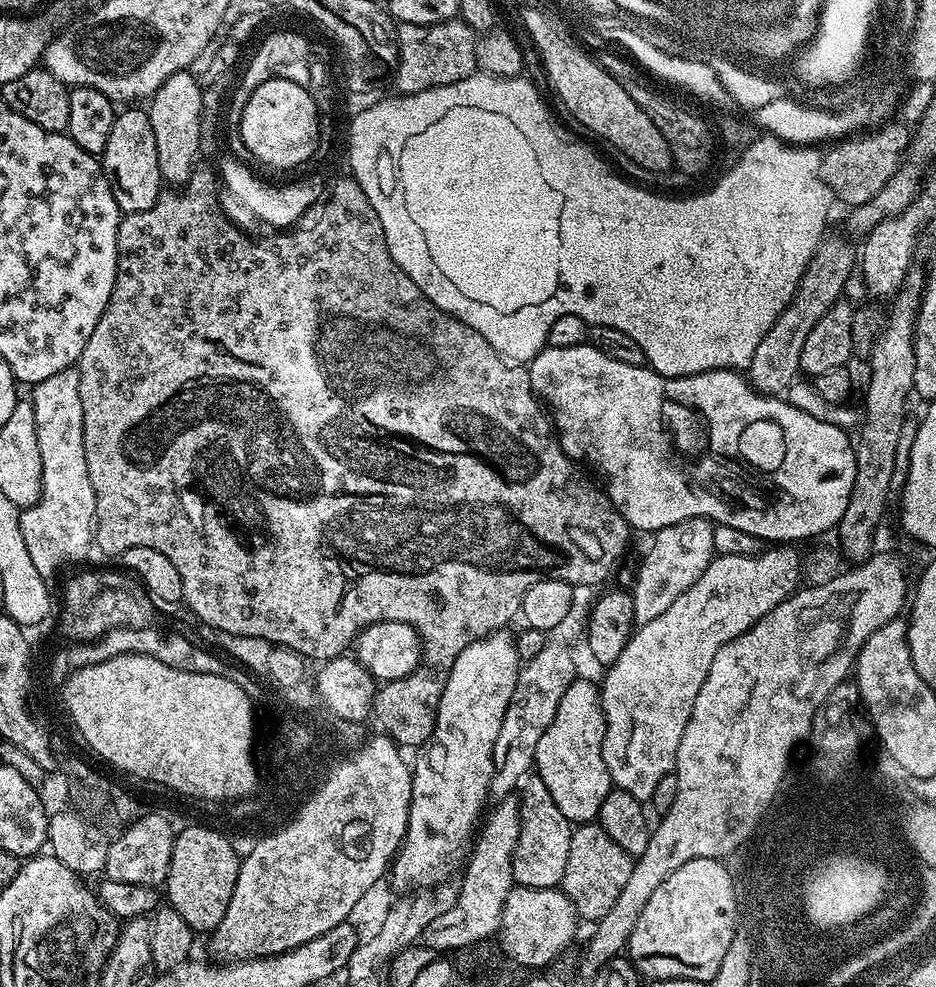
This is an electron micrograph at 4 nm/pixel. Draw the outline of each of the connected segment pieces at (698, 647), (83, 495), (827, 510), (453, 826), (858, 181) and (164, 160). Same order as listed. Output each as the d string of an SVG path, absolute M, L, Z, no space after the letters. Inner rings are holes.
M768 546L754 556L717 555L710 566L706 566L702 578L698 578L666 614L658 614L658 618L639 625L629 635L628 645L613 664L607 665L605 672L608 673L598 684L604 711L602 758L615 787L638 801L648 802L654 794L654 786L658 786L662 778L673 775L682 730L686 730L694 698L698 698L698 690L702 690L702 682L706 682L714 654L718 654L723 644L750 630L750 626L801 587L800 556L792 548L795 547Z
M64 368L31 389L38 454L42 458L42 490L36 504L19 513L20 534L34 570L45 582L59 568L76 564L94 548L96 495L88 477L84 449L84 411L78 394L79 371Z
M587 342L565 348L546 346L531 360L527 369L533 392L550 409L562 450L574 461L585 460L586 463L593 464L604 475L603 483L606 485L609 500L616 507L616 512L622 514L629 529L636 531L637 528L640 532L651 534L666 526L686 522L690 518L703 518L716 524L734 526L737 530L746 530L746 534L757 536L761 542L796 542L792 540L808 540L811 536L820 536L823 532L830 531L831 528L833 531L839 525L846 503L844 463L847 460L849 463L854 452L849 433L830 422L818 422L818 418L806 414L806 410L798 410L798 406L789 404L787 399L765 396L764 393L756 391L743 371L715 368L709 372L689 376L663 376L655 372L651 366L630 366L626 362L618 362L618 358L602 354L602 350Z
M501 630L493 632L491 636L482 638L478 642L470 642L470 646L466 646L466 650L462 650L462 654L458 654L454 666L448 672L448 677L444 683L444 689L440 692L440 705L436 711L436 729L432 732L431 740L419 749L418 755L420 755L420 757L417 758L416 764L414 760L412 801L410 802L410 814L408 815L406 834L404 835L404 841L400 844L399 852L396 853L390 865L390 884L393 889L398 890L398 888L404 888L400 890L408 890L411 889L408 888L411 884L432 884L428 886L439 885L441 882L444 882L444 879L447 878L450 872L455 870L456 863L458 863L458 868L461 861L465 859L466 849L469 847L470 841L477 831L478 821L485 811L484 803L490 800L490 789L492 786L492 747L494 746L494 738L498 738L498 730L502 726L502 718L506 714L506 706L510 702L510 698L514 692L514 686L516 685L516 679L522 667L520 656L516 653L513 637L511 635L508 637L508 634L507 631Z
M884 122L871 130L837 139L831 145L833 148L821 155L820 176L839 203L841 200L847 206L859 206L870 202L870 198L881 192L882 186L900 171L910 143L910 128L892 123Z
M191 71L175 72L162 82L162 86L150 97L146 111L150 118L150 126L154 126L154 143L158 146L158 170L161 181L168 186L184 186L191 180L200 152L200 115L202 114L202 84Z

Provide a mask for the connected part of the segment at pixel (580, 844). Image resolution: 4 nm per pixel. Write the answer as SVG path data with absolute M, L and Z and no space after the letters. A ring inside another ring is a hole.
M589 822L573 827L570 838L570 854L566 858L566 868L560 879L559 887L568 896L568 901L576 908L576 915L581 921L601 920L618 902L622 886L632 873L633 857L627 856L602 829L599 823Z

